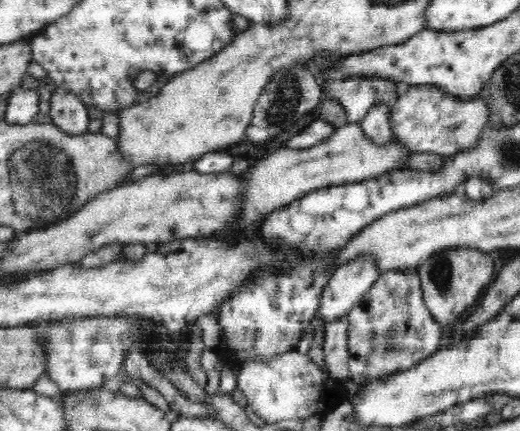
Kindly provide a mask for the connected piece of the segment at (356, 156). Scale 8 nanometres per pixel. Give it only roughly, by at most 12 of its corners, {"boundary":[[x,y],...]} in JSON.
{"boundary":[[360,122],[309,150],[267,150],[240,176],[243,228],[311,190],[401,169]]}

